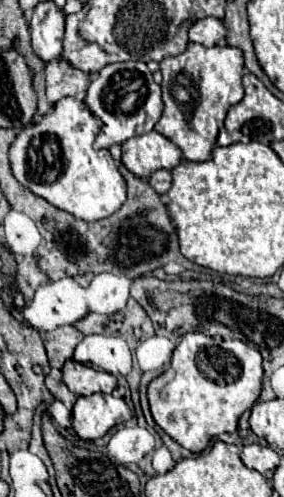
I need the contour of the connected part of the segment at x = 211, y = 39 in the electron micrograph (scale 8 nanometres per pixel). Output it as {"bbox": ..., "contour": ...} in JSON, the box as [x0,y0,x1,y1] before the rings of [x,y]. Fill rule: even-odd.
{"bbox":[189,17,227,47],"contour":[[[205,17],[195,25],[191,25],[189,29],[189,39],[203,47],[219,45],[225,39],[225,35],[227,35],[227,27],[223,27],[223,21],[215,17]]]}

